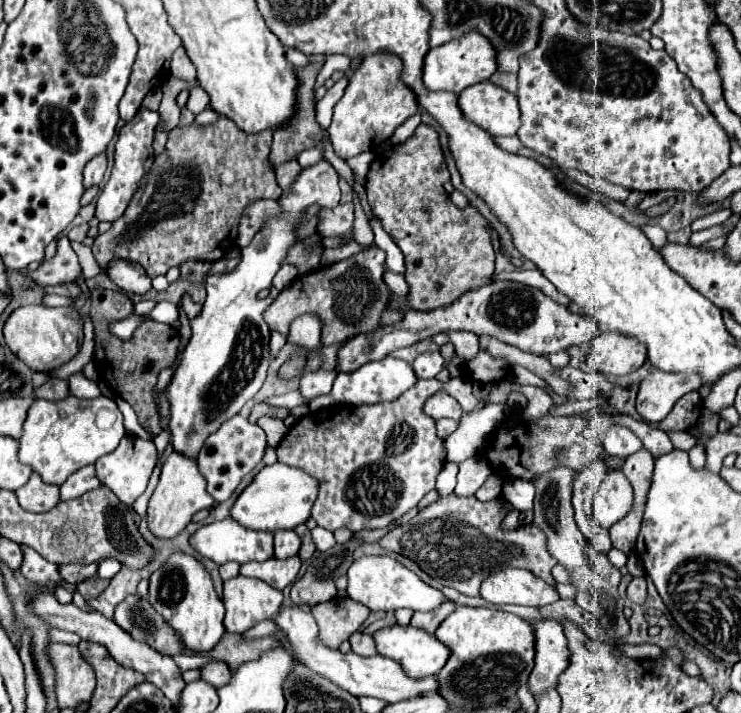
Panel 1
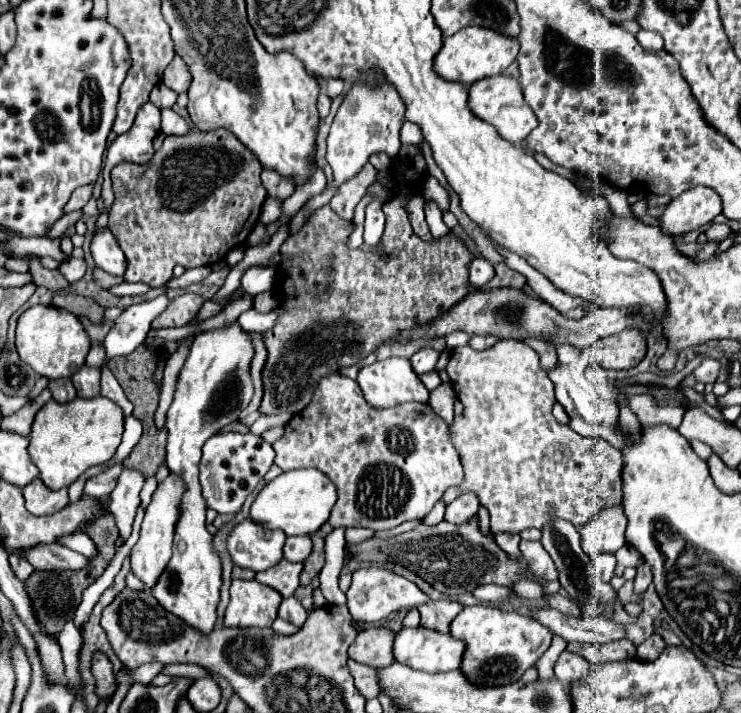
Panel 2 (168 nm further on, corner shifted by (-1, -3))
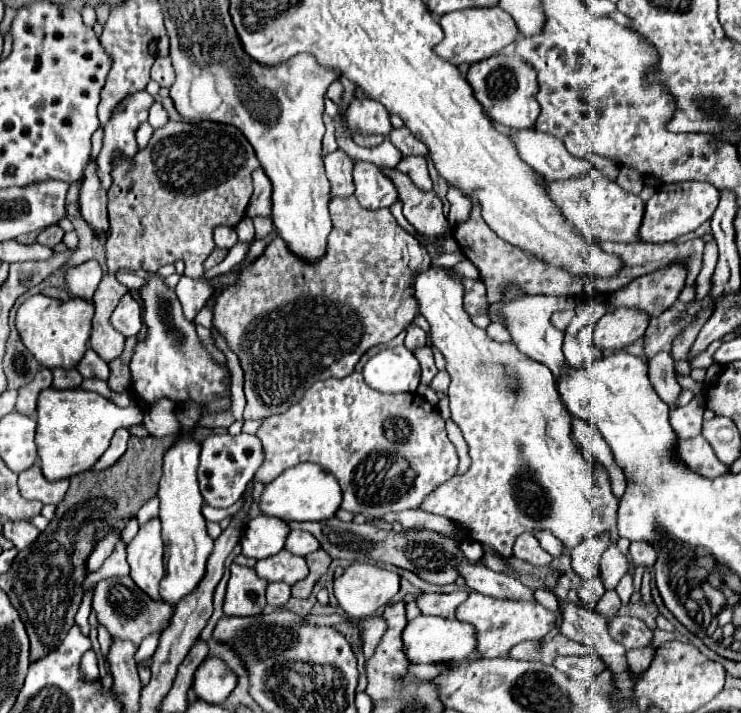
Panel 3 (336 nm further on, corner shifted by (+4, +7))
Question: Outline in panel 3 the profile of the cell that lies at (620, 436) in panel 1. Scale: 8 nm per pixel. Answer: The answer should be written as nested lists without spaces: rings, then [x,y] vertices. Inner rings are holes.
[[[523,296],[523,298],[517,298],[517,300],[511,300],[511,302],[505,302],[503,306],[499,308],[493,308],[489,304],[487,308],[487,314],[491,316],[491,320],[499,320],[505,324],[505,328],[511,332],[511,338],[513,342],[519,346],[519,350],[523,354],[527,354],[529,358],[549,366],[549,370],[559,376],[561,370],[565,368],[565,362],[563,362],[563,352],[561,352],[561,346],[563,346],[563,332],[557,330],[551,322],[549,322],[549,316],[555,312],[555,310],[565,310],[569,306],[569,298],[565,296]]]

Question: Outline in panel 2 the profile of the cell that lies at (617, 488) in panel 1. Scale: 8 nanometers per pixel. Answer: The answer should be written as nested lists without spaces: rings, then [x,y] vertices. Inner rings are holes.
[[[622,506],[618,508],[604,508],[602,514],[592,516],[578,532],[582,534],[582,548],[588,556],[598,552],[616,552],[626,544],[624,538],[626,530],[626,514]]]

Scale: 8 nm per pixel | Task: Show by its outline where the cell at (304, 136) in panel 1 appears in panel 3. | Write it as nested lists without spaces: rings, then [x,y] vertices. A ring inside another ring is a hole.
[[[257,168],[253,172],[253,188],[255,188],[255,192],[247,206],[247,216],[249,218],[269,216],[271,214],[271,182],[261,168]]]

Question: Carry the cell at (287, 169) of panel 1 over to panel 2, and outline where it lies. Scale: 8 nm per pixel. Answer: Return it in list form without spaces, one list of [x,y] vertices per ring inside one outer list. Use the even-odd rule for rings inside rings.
[[[266,200],[264,202],[264,208],[262,208],[262,214],[260,214],[260,222],[264,222],[264,224],[272,224],[272,222],[276,222],[278,218],[280,218],[280,214],[282,214],[282,204],[284,204],[284,200]]]

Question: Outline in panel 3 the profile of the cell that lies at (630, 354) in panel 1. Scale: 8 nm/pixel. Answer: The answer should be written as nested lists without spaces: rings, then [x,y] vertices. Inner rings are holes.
[[[617,308],[607,312],[593,332],[595,346],[603,350],[623,350],[639,340],[649,326],[649,316],[633,308]]]

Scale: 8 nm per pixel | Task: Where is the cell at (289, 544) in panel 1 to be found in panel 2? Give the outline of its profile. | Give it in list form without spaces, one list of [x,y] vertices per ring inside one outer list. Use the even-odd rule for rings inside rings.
[[[292,536],[292,538],[286,538],[286,544],[284,544],[284,558],[288,562],[304,562],[308,558],[312,550],[312,540],[310,536]]]

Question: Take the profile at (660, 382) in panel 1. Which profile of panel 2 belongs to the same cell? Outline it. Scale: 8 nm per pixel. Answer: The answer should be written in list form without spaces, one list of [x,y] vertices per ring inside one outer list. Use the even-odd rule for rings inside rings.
[[[704,358],[702,364],[692,372],[692,376],[702,382],[702,384],[708,384],[708,382],[716,382],[718,378],[718,370],[720,370],[720,364],[712,358]]]

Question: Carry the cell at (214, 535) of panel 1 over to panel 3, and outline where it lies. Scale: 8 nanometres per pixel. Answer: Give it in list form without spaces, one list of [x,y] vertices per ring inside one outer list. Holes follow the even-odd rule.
[[[259,516],[249,520],[245,532],[241,536],[241,548],[245,556],[251,558],[269,558],[285,548],[285,538],[289,534],[289,526],[273,516]]]

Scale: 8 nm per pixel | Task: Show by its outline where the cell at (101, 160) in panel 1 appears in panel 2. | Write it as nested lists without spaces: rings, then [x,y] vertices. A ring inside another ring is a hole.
[[[88,184],[88,186],[82,186],[82,188],[76,188],[76,192],[72,194],[70,202],[66,204],[66,212],[72,212],[72,210],[80,210],[88,204],[88,200],[92,198],[92,190],[94,190],[94,184]]]

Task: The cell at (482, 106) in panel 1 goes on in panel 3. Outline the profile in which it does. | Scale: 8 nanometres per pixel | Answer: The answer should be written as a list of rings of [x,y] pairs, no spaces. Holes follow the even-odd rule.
[[[495,54],[493,58],[485,58],[481,62],[471,64],[467,72],[467,82],[473,86],[475,98],[481,102],[481,106],[487,110],[487,114],[507,126],[507,128],[533,128],[535,120],[539,116],[539,102],[535,98],[537,94],[537,72],[523,62],[523,58],[515,56],[501,56]]]

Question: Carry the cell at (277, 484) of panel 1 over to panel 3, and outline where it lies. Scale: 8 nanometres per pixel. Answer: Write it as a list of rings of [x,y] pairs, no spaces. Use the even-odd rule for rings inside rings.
[[[297,464],[289,470],[285,470],[279,478],[273,482],[265,484],[261,504],[259,508],[267,516],[277,516],[285,522],[297,520],[297,522],[307,522],[307,520],[327,520],[333,518],[335,512],[341,506],[341,486],[333,474],[325,472],[317,464]]]

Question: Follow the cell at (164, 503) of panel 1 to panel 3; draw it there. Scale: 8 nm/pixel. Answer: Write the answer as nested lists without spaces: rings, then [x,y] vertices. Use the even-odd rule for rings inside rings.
[[[159,518],[149,520],[129,542],[127,560],[131,566],[133,582],[145,594],[149,594],[149,598],[161,602],[163,598],[159,596],[159,582],[165,574],[165,568],[163,568],[163,540]]]

